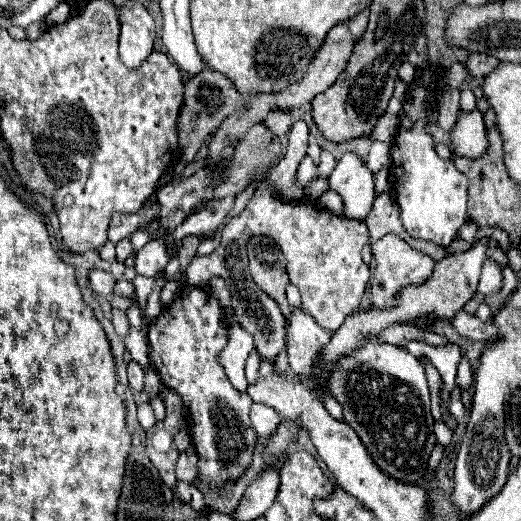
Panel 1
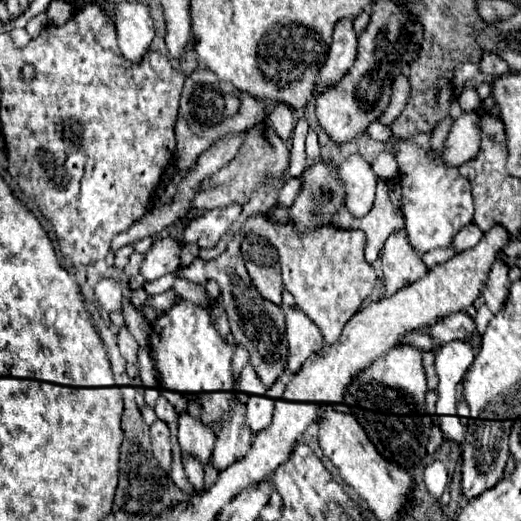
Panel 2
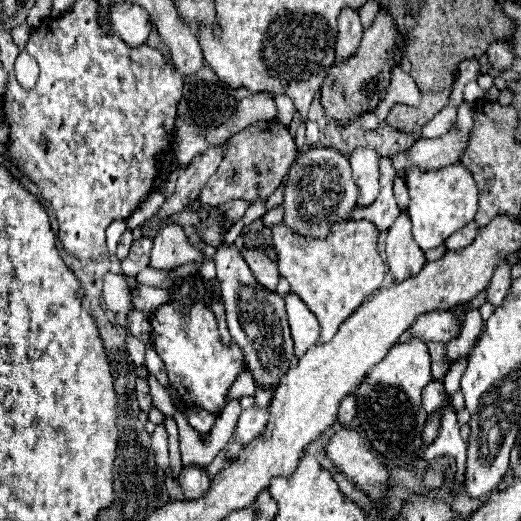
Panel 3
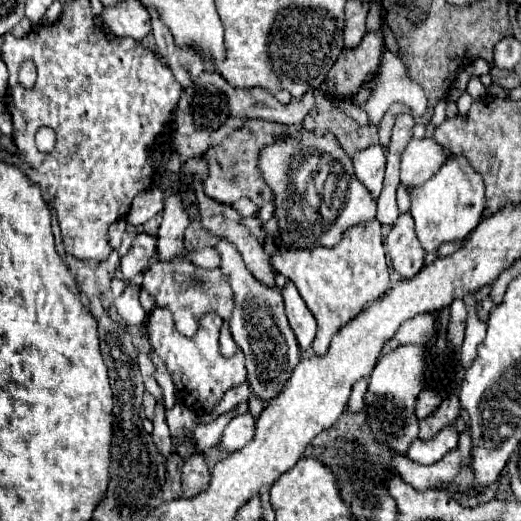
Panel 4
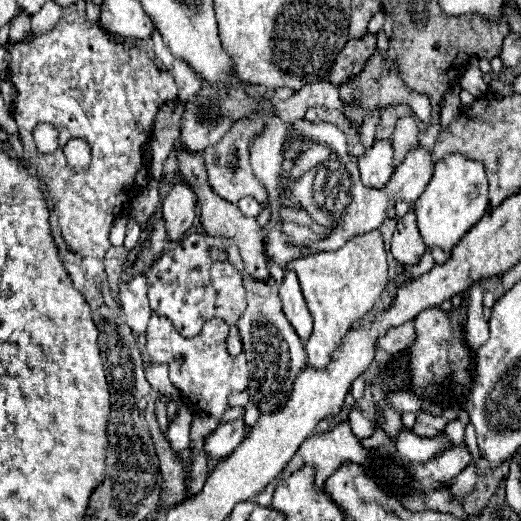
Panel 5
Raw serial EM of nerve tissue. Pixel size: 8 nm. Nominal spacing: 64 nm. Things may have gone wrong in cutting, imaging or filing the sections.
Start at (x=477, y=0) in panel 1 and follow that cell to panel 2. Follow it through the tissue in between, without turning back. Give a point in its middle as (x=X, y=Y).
(x=495, y=9)

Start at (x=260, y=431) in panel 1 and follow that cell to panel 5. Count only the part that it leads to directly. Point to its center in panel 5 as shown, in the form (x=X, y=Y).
(x=230, y=434)

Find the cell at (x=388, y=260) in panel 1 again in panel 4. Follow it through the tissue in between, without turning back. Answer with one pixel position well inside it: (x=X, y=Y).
(x=407, y=255)

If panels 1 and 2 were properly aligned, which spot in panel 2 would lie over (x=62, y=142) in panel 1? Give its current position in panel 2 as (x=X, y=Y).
(x=62, y=148)

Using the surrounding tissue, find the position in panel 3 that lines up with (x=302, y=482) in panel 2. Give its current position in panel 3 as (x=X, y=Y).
(x=302, y=489)

